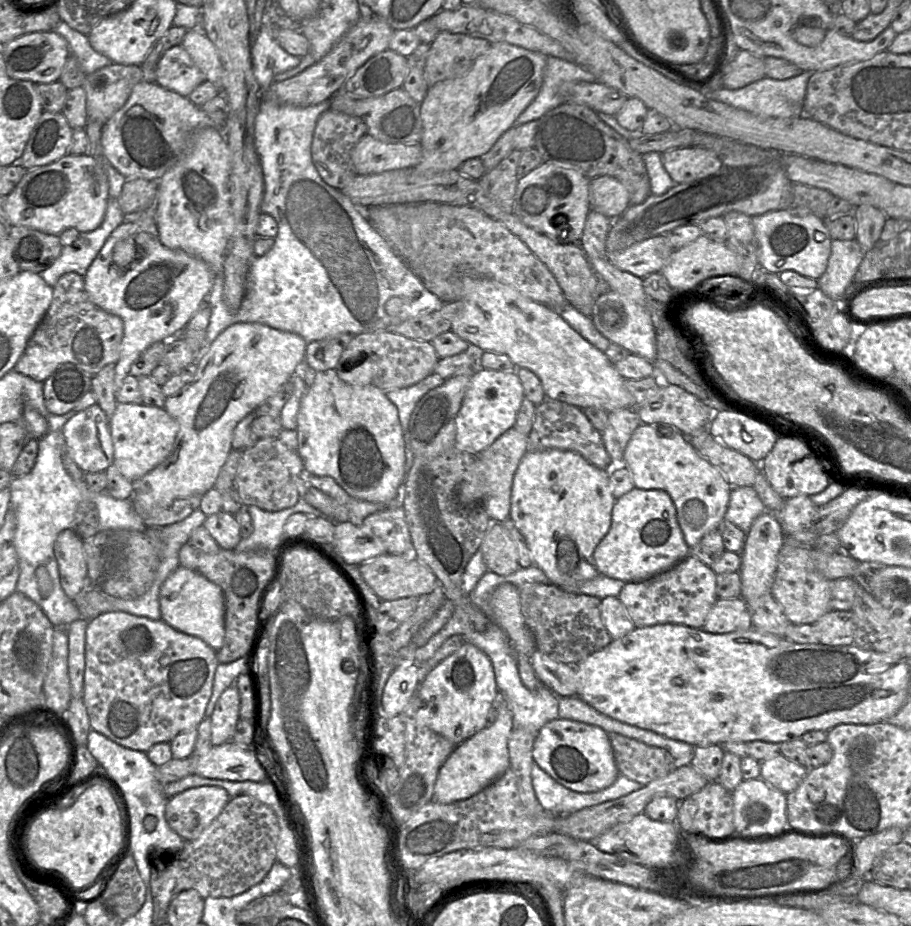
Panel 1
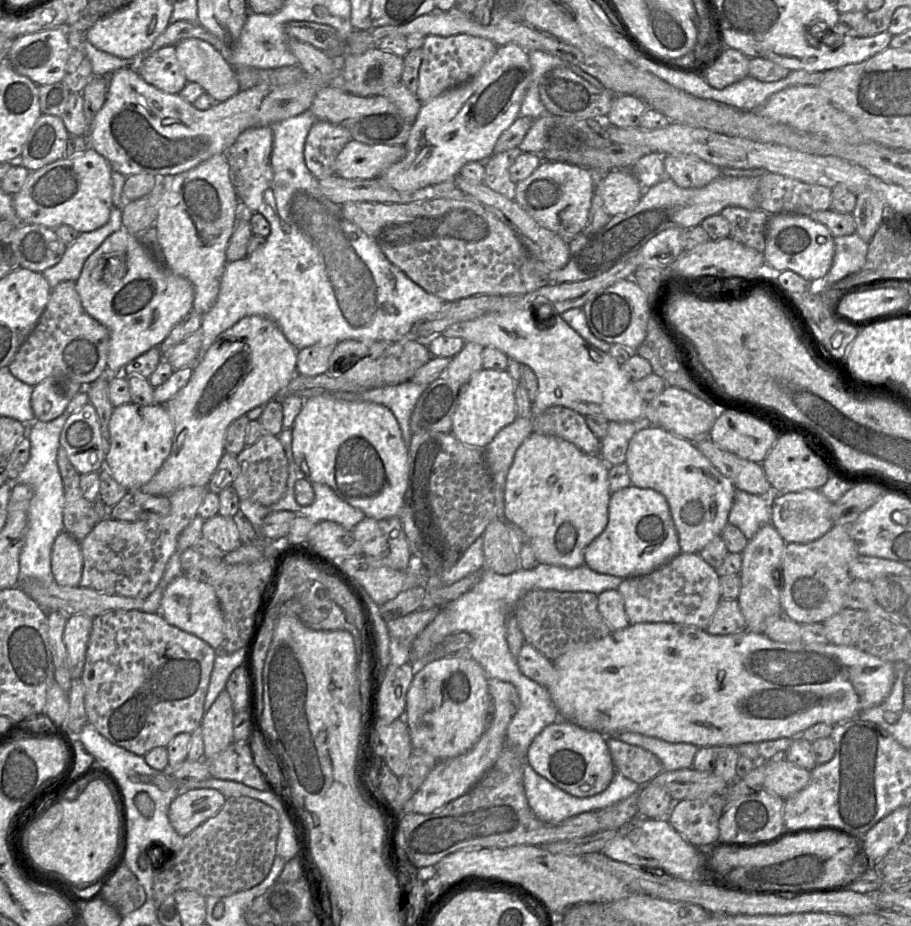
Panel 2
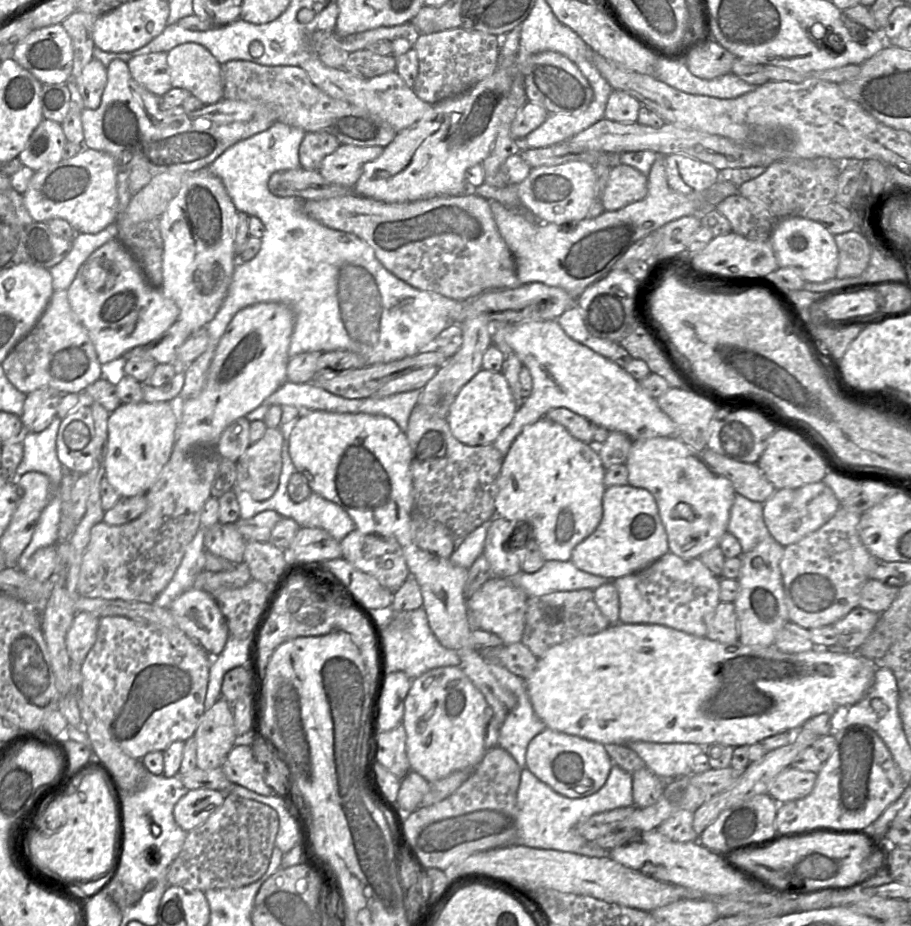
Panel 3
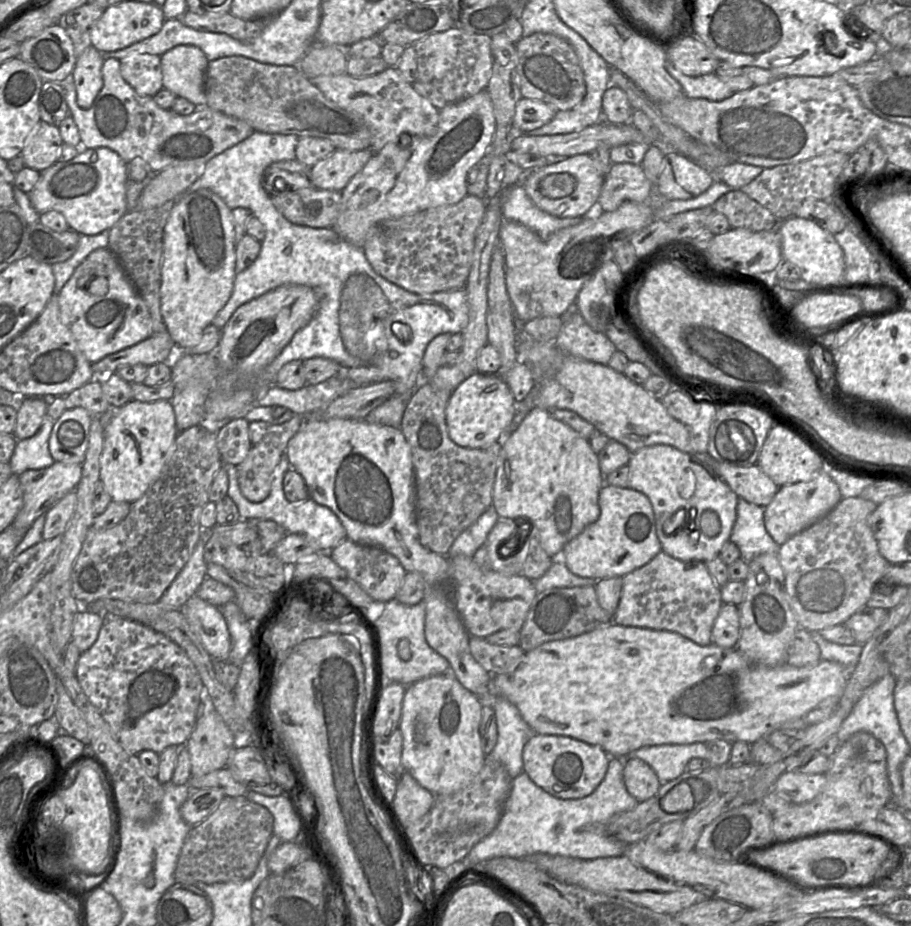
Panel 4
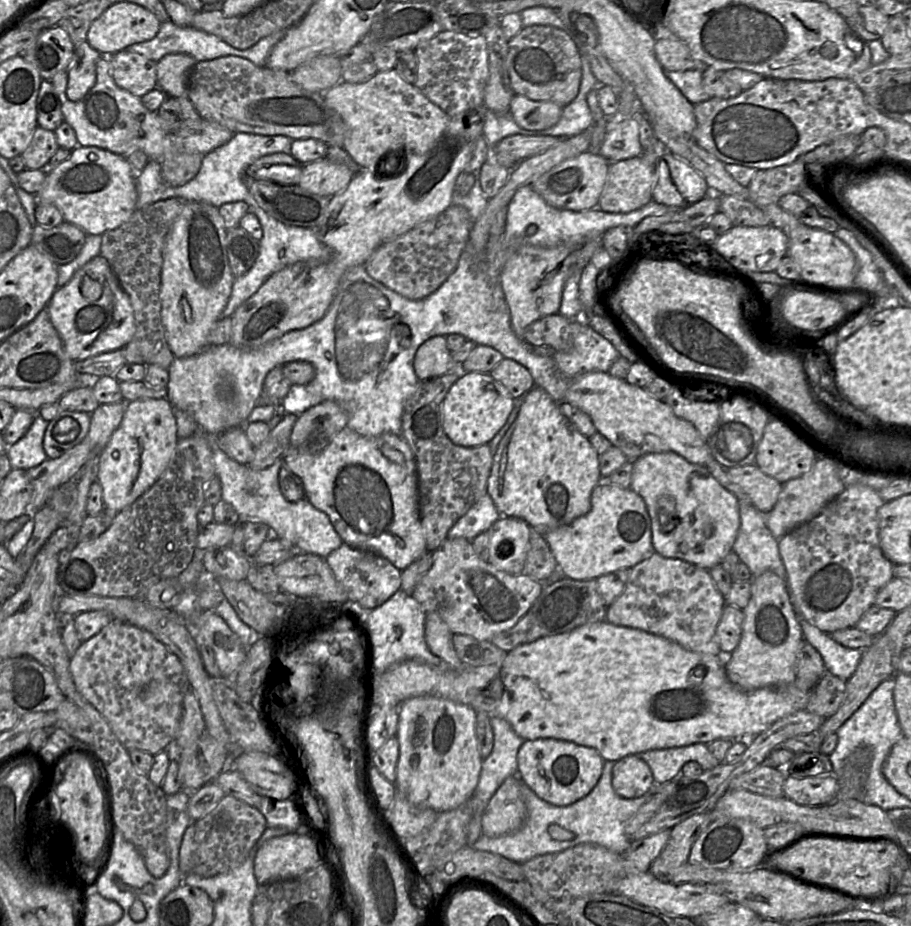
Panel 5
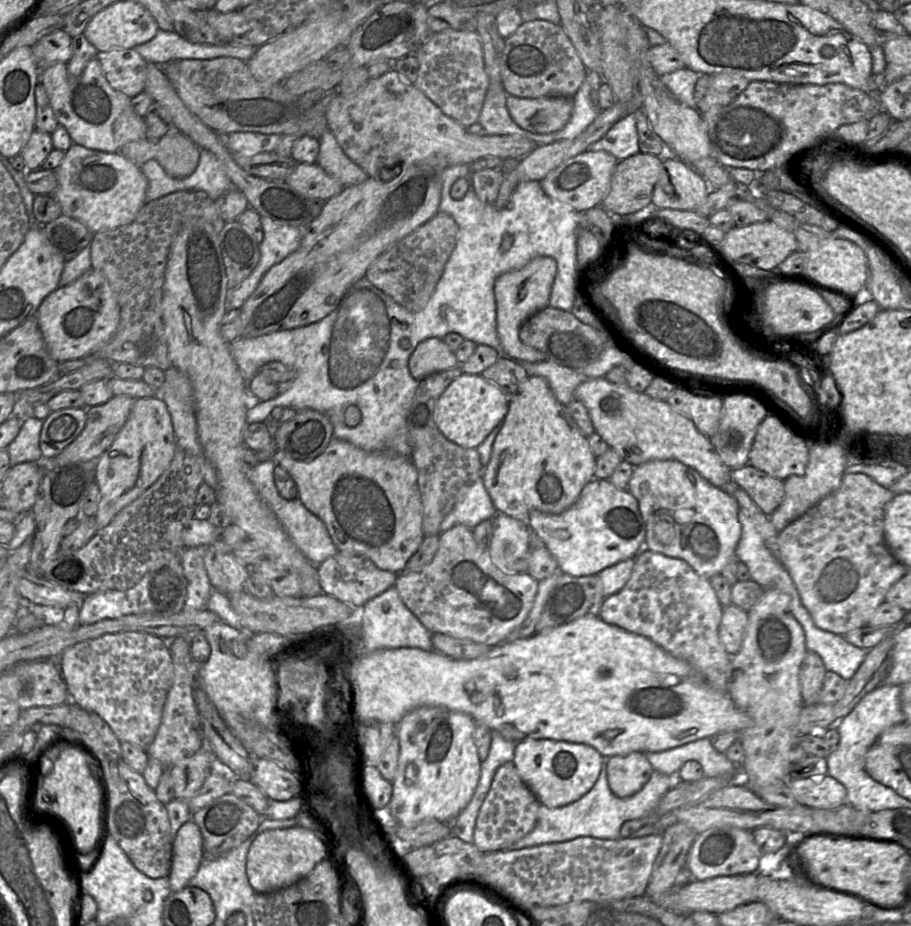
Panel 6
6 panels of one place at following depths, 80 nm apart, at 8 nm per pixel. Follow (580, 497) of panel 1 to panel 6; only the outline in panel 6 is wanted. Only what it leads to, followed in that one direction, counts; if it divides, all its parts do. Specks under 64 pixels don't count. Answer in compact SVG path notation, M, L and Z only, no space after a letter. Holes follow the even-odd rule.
M529 376L515 395L509 397L508 412L493 443L490 461L484 467L482 478L485 489L498 514L526 521L532 510L560 514L578 499L582 488L594 477L596 457L588 439L581 432L565 405L553 394L548 382L541 376Z

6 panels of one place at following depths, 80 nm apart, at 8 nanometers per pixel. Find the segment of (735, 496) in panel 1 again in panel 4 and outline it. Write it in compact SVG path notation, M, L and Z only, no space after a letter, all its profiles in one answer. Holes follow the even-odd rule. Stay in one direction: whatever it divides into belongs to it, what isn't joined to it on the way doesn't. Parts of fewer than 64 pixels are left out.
M740 497L730 541L737 545L740 558L746 563L761 554L778 555L780 547L766 530L764 508Z

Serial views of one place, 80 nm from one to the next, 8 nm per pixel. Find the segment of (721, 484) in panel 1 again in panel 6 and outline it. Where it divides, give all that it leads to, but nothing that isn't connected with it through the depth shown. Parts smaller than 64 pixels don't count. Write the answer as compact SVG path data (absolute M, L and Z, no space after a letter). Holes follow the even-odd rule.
M651 460L634 467L628 483L628 491L637 499L639 511L645 523L644 549L682 559L697 574L708 579L721 573L725 565L736 557L735 549L741 536L738 501L724 489L711 484L696 470L677 460ZM657 521L667 521L674 527L674 539L667 545L661 544L655 537L654 526Z

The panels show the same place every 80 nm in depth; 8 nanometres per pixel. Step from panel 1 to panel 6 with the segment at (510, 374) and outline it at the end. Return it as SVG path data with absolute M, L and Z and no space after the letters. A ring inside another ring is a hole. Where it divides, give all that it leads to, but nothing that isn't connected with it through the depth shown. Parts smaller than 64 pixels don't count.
M463 373L453 380L439 397L435 421L441 433L463 448L477 448L504 419L509 397L480 374Z

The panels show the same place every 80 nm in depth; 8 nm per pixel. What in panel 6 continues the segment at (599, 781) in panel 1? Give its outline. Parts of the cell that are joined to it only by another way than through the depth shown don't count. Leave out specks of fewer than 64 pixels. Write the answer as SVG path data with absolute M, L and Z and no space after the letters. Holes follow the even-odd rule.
M552 739L525 740L516 744L512 761L517 773L540 804L560 808L577 801L595 785L603 765L603 756L582 743Z

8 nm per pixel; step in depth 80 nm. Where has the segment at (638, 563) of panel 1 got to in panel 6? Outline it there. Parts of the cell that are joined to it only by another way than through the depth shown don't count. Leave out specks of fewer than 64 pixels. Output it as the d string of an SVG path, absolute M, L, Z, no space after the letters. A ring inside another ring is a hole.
M597 478L589 481L582 488L576 502L560 514L532 510L527 518L527 526L544 542L557 561L558 570L575 577L595 575L620 561L636 558L644 548L646 534L637 499L628 489L621 490L615 487L609 479Z

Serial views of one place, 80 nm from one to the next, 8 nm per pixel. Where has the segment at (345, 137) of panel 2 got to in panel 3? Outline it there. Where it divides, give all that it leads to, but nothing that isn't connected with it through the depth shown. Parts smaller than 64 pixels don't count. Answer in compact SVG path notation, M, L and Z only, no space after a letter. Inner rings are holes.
M306 133L299 147L300 165L306 169L318 171L323 159L340 145L338 139L329 133Z

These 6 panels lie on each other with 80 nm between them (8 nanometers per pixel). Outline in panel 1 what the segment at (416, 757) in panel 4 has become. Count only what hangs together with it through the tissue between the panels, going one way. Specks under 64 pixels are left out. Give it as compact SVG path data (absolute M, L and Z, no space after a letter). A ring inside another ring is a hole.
M465 642L457 651L429 670L415 695L420 699L417 722L456 746L487 726L487 714L497 693L492 663L479 648Z

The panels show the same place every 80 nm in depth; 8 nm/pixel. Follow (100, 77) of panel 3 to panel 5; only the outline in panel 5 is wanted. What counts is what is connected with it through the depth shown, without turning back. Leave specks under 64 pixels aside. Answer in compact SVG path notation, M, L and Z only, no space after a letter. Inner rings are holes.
M88 41L75 46L72 64L67 70L67 97L71 101L82 99L96 83L96 64L102 54Z

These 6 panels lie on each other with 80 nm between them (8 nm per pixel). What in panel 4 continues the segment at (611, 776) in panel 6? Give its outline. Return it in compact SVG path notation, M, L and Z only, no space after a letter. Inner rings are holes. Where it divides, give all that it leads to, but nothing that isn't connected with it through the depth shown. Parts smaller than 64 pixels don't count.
M635 756L624 759L623 780L628 793L638 802L653 797L662 784L655 771Z

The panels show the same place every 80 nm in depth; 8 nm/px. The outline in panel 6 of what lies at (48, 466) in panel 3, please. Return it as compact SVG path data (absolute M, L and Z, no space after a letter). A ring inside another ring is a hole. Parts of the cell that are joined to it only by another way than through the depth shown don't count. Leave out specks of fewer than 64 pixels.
M27 418L21 426L15 439L7 446L10 467L23 462L39 463L43 458L39 439L43 421L37 418Z

